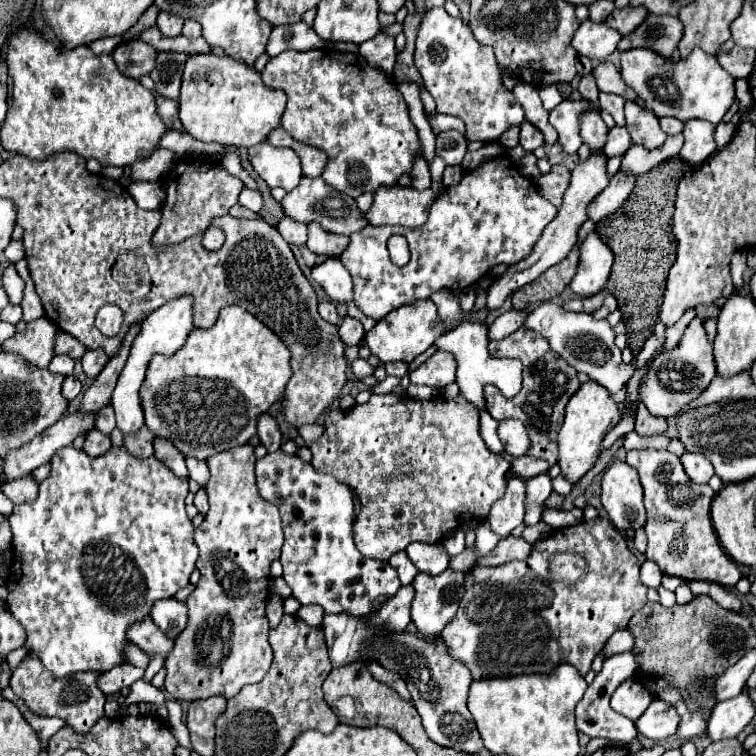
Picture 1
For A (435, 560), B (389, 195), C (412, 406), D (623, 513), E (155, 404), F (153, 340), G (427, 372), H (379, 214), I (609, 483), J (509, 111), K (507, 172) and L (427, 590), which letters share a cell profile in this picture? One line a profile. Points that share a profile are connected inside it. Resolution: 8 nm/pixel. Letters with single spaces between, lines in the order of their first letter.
A
B H
C
D I
E
F
G
J
K
L

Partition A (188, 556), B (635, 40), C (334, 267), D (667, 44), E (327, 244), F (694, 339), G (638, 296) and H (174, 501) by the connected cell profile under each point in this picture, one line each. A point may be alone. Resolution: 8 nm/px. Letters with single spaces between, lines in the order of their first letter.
A H
B D
C
E
F
G

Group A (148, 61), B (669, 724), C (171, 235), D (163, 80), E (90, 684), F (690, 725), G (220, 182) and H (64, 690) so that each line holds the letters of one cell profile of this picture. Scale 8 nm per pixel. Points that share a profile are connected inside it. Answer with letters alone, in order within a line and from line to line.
A
B
C G
D
E H
F

